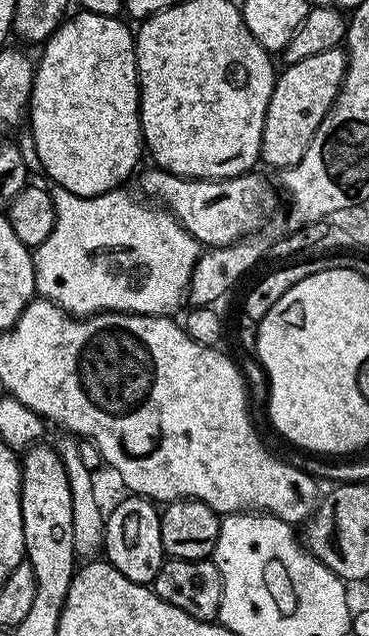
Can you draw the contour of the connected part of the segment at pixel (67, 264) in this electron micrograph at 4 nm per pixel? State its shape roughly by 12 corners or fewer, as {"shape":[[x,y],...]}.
{"shape":[[116,188],[51,190],[38,297],[167,316],[201,243]]}

